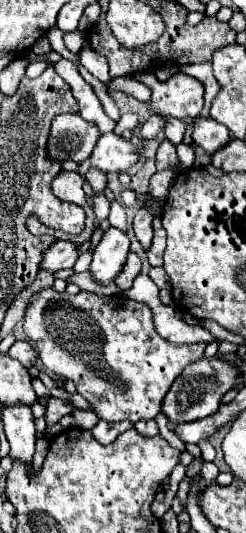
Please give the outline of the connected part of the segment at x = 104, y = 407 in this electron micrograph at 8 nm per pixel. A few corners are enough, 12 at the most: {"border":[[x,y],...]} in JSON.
{"border":[[42,291],[24,331],[98,419],[154,419],[206,343],[124,295]]}

